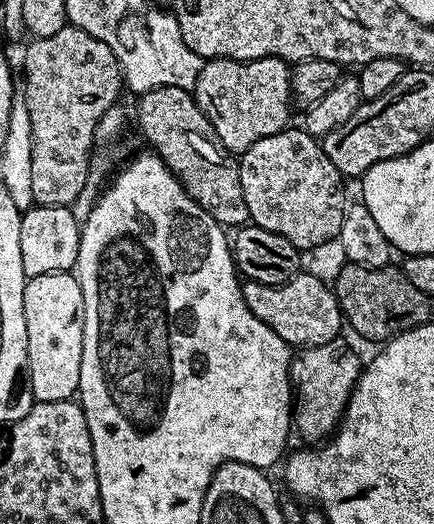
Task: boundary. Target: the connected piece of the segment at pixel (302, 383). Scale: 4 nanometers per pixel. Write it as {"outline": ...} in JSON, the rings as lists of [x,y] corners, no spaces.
{"outline":[[[343,338],[312,345],[302,352],[300,357],[292,357],[290,364],[292,425],[297,436],[299,434],[305,441],[319,444],[340,425],[348,398],[362,372],[363,360]]]}

